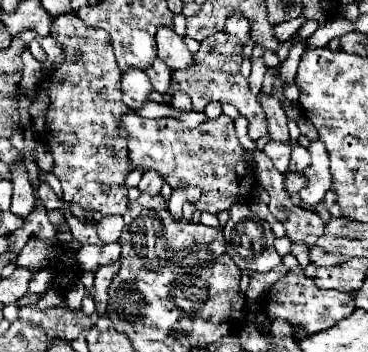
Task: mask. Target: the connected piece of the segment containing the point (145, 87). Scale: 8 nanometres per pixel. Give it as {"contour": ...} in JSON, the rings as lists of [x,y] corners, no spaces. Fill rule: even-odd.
{"contour":[[[127,70],[121,76],[121,92],[123,92],[123,102],[131,110],[139,110],[149,102],[151,96],[151,82],[143,70]]]}

